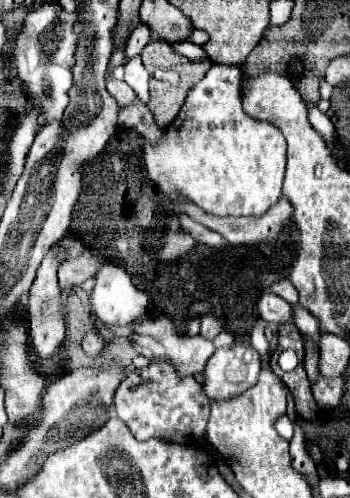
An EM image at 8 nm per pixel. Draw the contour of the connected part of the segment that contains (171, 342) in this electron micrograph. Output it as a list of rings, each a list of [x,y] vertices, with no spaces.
[[[157,317],[157,319],[141,319],[141,325],[137,327],[137,331],[131,335],[131,339],[135,341],[135,349],[139,355],[147,357],[149,361],[167,361],[169,365],[173,365],[179,373],[183,375],[195,375],[203,371],[203,365],[207,363],[207,359],[215,353],[215,345],[207,339],[203,339],[201,335],[195,337],[187,337],[187,335],[179,335],[173,327],[171,321],[167,317]]]

